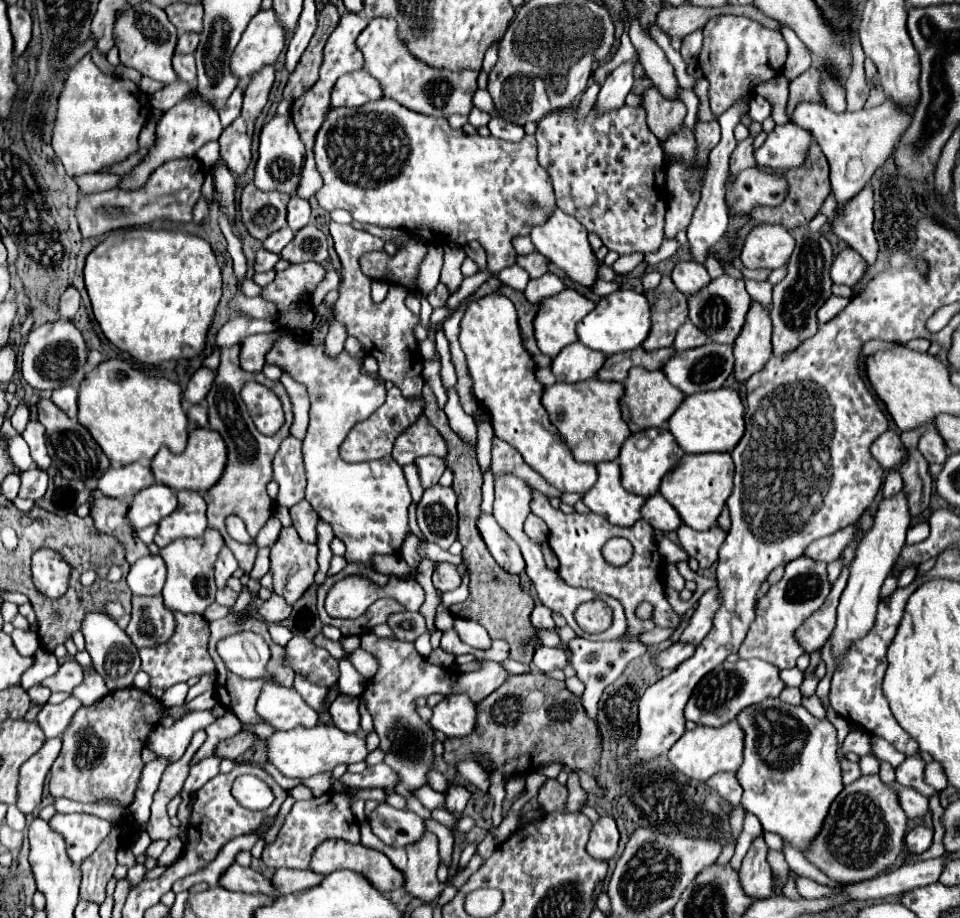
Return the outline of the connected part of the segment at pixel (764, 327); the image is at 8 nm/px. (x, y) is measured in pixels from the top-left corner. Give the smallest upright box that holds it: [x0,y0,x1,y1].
[734,304,772,382]

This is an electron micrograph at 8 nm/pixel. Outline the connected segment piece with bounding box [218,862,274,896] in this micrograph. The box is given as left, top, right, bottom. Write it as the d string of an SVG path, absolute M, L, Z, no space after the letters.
M236 862L226 868L226 872L224 872L224 876L220 876L218 884L232 892L250 892L250 894L260 892L260 894L274 896L274 890L272 890L272 884L268 878L264 878L256 870L244 868Z

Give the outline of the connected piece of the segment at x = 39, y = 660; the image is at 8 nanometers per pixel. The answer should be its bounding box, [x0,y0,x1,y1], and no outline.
[20,648,58,690]

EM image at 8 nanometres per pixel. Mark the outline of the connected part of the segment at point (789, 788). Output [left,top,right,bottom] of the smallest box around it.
[736,698,844,852]

